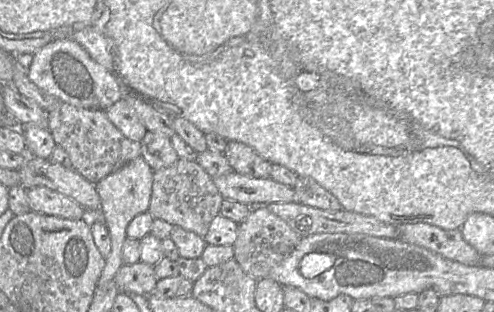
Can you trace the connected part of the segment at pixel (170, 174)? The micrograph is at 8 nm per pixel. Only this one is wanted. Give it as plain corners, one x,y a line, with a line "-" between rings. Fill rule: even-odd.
180,158
173,165
153,172
148,212
154,219
162,219
203,238
212,220
219,215
223,200
213,178
196,161

